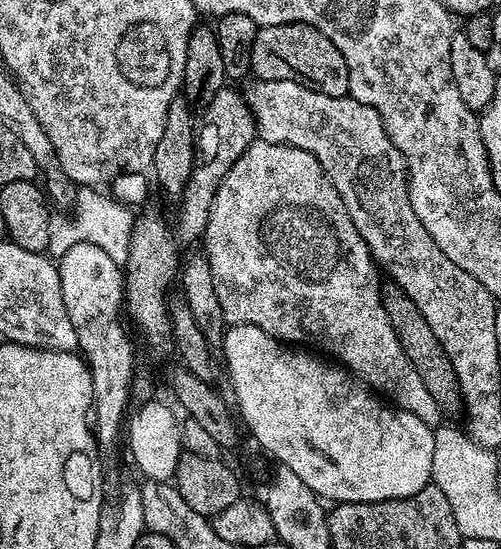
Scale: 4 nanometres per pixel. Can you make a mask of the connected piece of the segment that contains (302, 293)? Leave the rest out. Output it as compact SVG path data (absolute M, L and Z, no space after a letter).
M256 139L244 151L241 159L237 159L237 163L233 163L233 167L225 175L225 179L215 196L215 201L211 204L211 218L207 224L207 232L203 234L201 241L202 244L207 244L205 256L211 264L213 279L215 280L215 294L221 303L223 320L228 326L252 325L253 327L261 327L261 331L265 331L271 337L275 337L278 341L284 343L302 343L307 347L320 345L324 349L324 351L322 350L324 354L332 353L332 355L327 355L330 355L338 364L354 373L364 385L374 390L376 394L382 395L388 402L417 415L417 419L421 419L421 423L432 427L440 424L441 414L437 407L437 399L433 399L433 395L429 395L429 391L425 388L425 383L421 383L421 375L417 375L413 363L409 363L409 359L405 359L405 351L401 351L397 331L393 327L393 323L389 323L389 315L385 315L381 280L379 281L380 270L377 268L377 262L372 257L365 239L361 239L361 235L357 231L353 219L347 213L346 207L343 206L343 200L337 191L337 187L333 187L326 171L321 167L321 163L317 163L317 159L313 155L309 155L309 151L301 151L292 145L278 145L277 143Z

